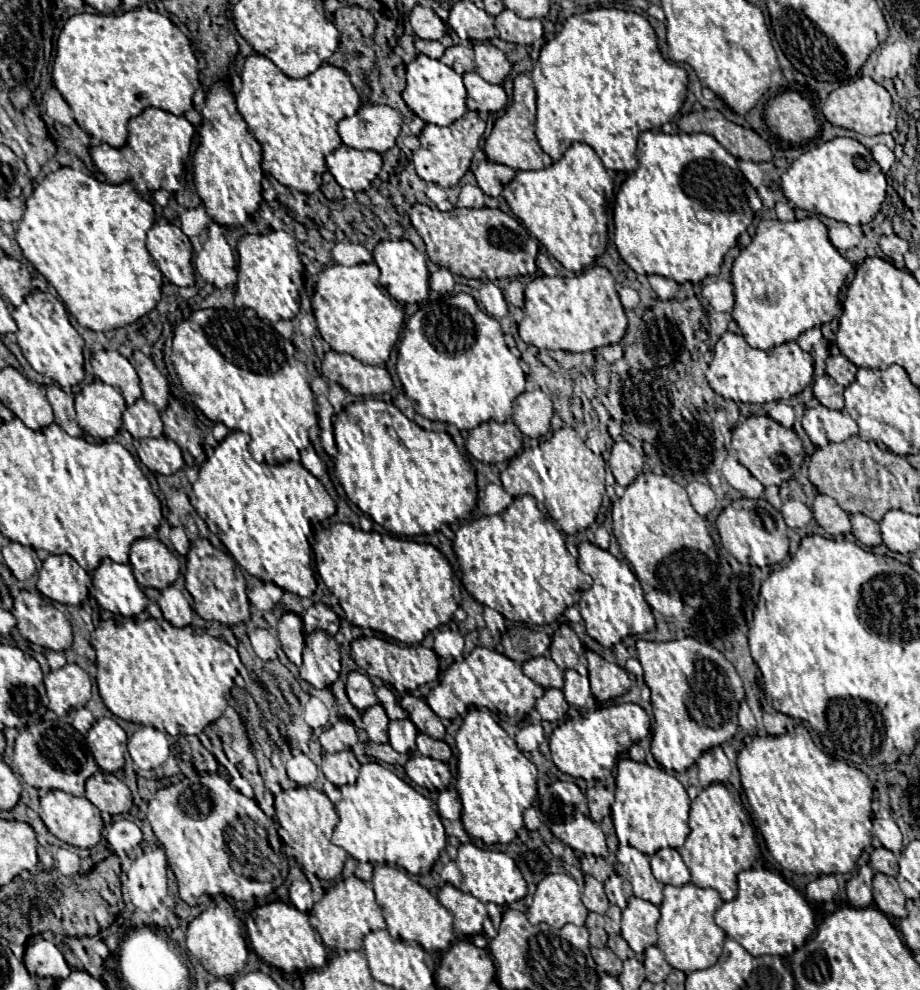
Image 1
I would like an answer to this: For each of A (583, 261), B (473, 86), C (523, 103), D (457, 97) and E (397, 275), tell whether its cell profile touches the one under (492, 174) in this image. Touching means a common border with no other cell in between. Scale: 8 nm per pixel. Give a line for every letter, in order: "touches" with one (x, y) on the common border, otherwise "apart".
A: touches (507, 183)
B: apart
C: touches (501, 163)
D: apart
E: apart

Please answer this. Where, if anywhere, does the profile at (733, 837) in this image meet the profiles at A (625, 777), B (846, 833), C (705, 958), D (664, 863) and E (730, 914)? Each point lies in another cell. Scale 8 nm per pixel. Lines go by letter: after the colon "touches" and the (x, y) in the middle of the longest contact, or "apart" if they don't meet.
A: touches (689, 826)
B: touches (752, 821)
C: touches (708, 887)
D: touches (685, 864)
E: touches (737, 884)

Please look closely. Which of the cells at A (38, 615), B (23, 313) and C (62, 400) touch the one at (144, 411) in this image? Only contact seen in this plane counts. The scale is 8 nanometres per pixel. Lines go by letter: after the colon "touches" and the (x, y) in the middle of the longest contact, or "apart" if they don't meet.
A: apart
B: apart
C: apart

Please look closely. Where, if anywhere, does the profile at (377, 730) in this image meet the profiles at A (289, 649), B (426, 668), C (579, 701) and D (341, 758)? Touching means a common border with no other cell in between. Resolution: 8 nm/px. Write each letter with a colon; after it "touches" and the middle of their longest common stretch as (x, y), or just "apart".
A: apart
B: apart
C: apart
D: apart

